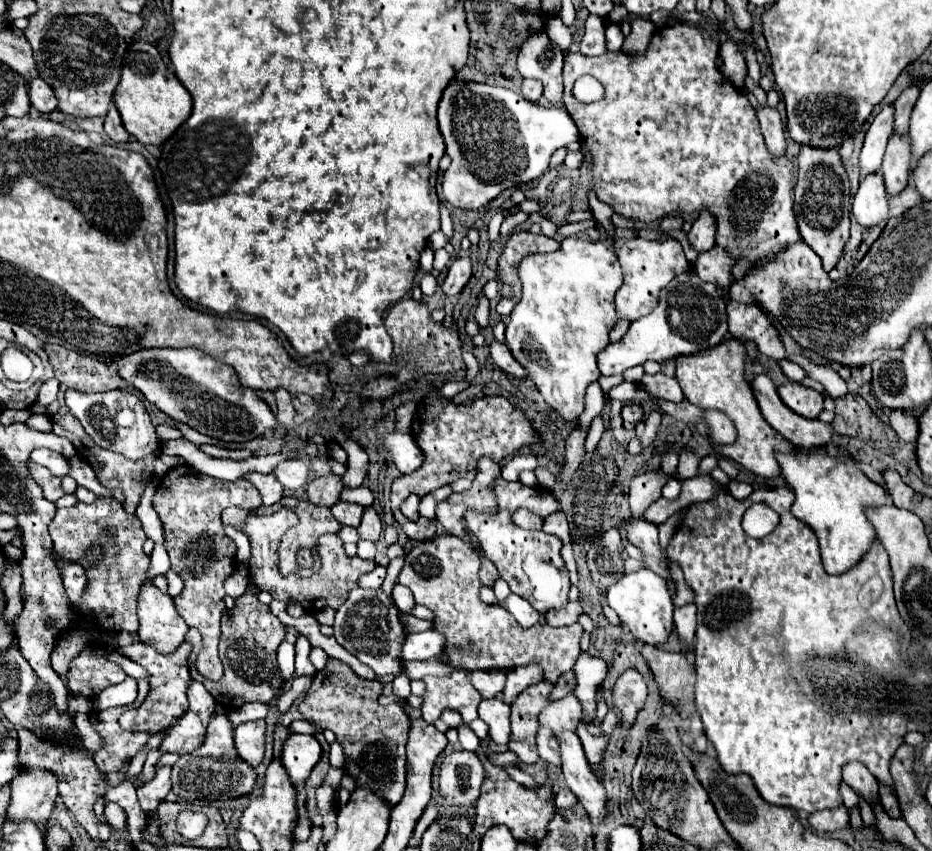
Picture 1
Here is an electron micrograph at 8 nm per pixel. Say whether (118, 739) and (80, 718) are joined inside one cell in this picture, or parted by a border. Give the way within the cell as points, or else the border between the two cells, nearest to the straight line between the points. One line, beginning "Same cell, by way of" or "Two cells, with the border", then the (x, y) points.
Two cells, with the border (91, 712), (91, 724), (93, 724), (93, 728), (97, 730), (97, 734), (103, 740), (103, 746), (93, 754)

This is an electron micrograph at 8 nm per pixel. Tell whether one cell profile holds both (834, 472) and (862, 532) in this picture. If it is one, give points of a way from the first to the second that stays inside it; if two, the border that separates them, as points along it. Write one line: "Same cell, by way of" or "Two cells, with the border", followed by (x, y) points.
Same cell, by way of (850, 502)

